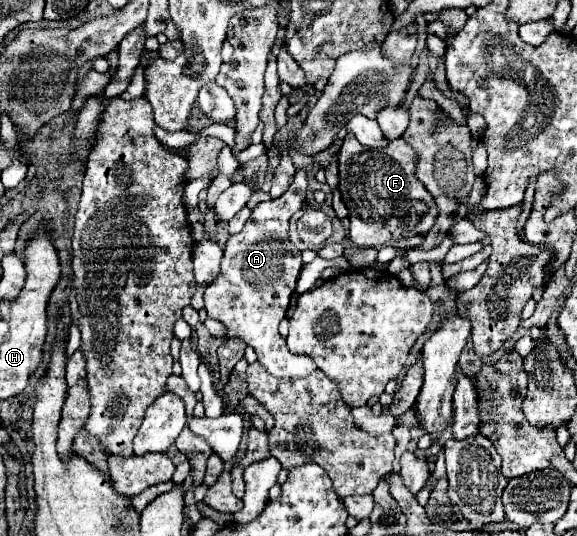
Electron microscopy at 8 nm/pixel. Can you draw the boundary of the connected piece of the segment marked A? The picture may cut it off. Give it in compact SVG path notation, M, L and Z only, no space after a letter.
M296 172L290 188L276 200L260 202L242 232L232 234L224 244L224 256L220 262L220 274L206 286L204 302L208 318L214 318L226 326L228 338L242 338L258 354L258 362L280 378L300 378L316 372L316 362L306 354L292 354L286 338L280 336L278 324L286 316L296 280L302 268L300 250L288 240L288 220L298 212L306 200L306 172Z

